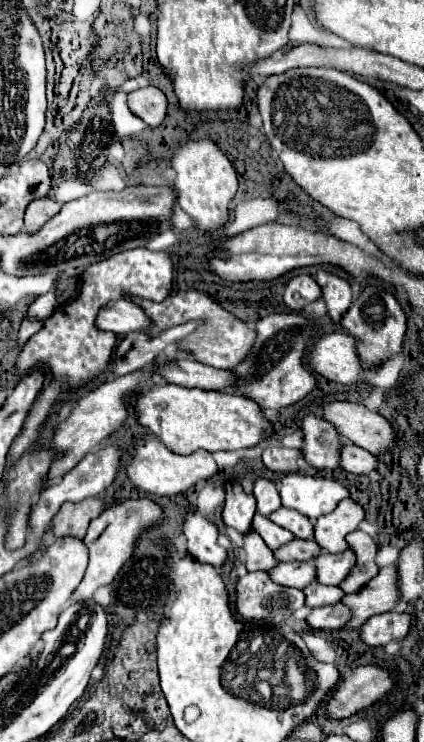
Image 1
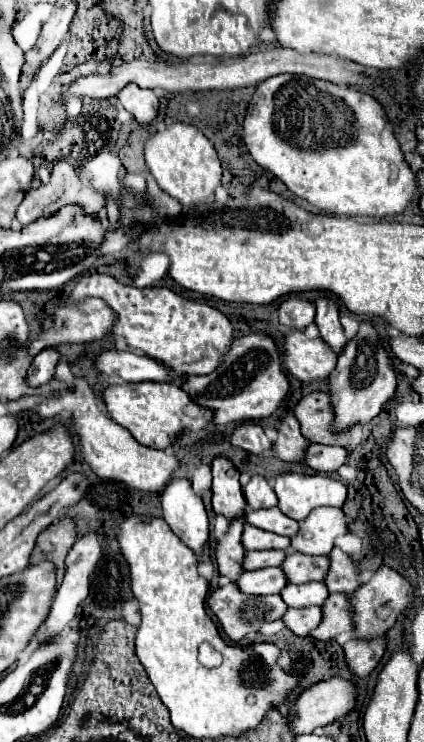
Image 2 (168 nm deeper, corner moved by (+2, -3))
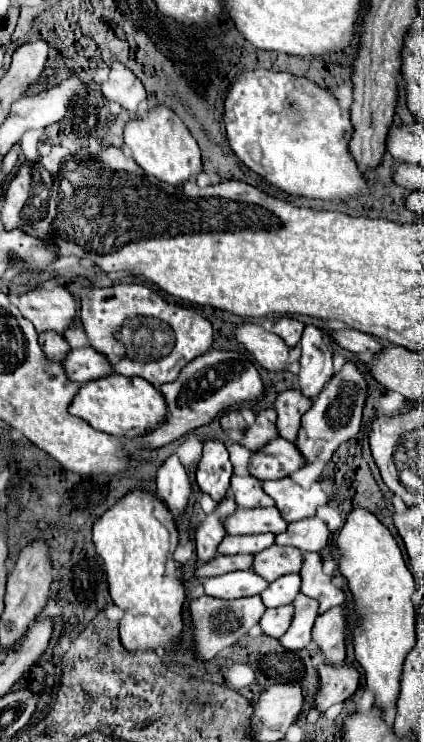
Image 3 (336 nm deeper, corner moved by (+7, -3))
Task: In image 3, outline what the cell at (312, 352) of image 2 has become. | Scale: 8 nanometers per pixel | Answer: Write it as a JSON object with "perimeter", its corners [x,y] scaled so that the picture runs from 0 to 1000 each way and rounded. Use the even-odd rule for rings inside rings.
{"perimeter":[[[568,435],[550,443],[550,457],[568,468],[578,468],[606,492],[616,492],[630,500],[667,500],[682,468],[639,446],[625,446],[606,435]]]}

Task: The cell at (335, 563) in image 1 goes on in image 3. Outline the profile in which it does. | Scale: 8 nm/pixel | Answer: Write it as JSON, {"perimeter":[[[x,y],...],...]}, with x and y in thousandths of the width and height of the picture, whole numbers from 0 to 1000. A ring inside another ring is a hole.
{"perimeter":[[[663,735],[630,737],[625,743],[597,748],[592,767],[639,786],[663,775],[700,772],[710,767],[710,743],[700,743],[696,737],[663,737]]]}

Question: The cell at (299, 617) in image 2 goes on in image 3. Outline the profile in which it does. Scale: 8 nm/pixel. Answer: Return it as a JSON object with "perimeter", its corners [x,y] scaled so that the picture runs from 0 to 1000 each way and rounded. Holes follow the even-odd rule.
{"perimeter":[[[686,815],[649,818],[649,821],[625,823],[625,829],[611,834],[611,845],[630,858],[658,861],[682,848],[686,834],[691,834],[691,818]]]}

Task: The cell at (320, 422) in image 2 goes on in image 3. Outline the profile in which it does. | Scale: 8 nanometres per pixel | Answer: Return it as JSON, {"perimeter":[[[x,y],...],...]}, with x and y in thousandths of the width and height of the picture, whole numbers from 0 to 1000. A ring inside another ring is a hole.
{"perimeter":[[[682,524],[653,532],[644,551],[653,554],[653,584],[677,594],[696,594],[700,581],[710,575],[715,557],[733,549],[733,538],[715,535],[710,527]]]}

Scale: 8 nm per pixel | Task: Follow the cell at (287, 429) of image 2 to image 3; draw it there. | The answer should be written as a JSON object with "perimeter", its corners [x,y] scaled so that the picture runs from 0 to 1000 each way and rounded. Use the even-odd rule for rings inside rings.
{"perimeter":[[[620,551],[601,559],[601,570],[587,573],[573,584],[573,592],[564,594],[564,600],[606,608],[616,605],[625,597],[634,597],[639,592],[653,592],[653,578],[649,578],[649,554],[644,551]]]}

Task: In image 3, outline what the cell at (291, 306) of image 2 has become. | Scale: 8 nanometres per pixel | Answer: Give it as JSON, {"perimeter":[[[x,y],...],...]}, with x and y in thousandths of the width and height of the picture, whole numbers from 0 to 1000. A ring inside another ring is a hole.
{"perimeter":[[[663,427],[663,430],[644,438],[639,446],[644,446],[649,451],[658,451],[682,470],[691,470],[691,468],[705,462],[705,457],[710,457],[715,443],[719,443],[719,438],[705,435],[700,430],[691,430],[691,427]]]}

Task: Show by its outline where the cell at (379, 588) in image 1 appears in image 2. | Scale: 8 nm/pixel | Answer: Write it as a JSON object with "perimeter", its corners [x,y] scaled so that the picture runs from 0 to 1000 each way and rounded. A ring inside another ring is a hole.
{"perimeter":[[[778,799],[774,810],[759,815],[764,832],[750,848],[731,853],[731,858],[750,864],[774,864],[802,853],[835,850],[835,840],[825,840],[825,802],[816,799]]]}

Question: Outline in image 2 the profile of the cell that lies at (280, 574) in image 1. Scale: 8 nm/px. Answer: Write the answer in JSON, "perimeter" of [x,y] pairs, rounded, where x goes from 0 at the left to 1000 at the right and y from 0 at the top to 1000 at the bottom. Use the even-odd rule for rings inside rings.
{"perimeter":[[[632,764],[608,770],[575,770],[557,783],[566,796],[585,802],[642,802],[660,799],[675,791],[675,775],[665,775],[660,764]]]}

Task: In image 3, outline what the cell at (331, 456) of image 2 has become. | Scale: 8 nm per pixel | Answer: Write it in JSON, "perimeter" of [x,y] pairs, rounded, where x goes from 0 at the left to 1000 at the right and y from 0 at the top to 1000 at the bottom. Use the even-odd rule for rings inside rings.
{"perimeter":[[[653,589],[644,594],[634,594],[625,602],[616,602],[616,608],[592,611],[583,635],[601,646],[625,648],[625,646],[682,643],[715,627],[719,627],[719,621],[715,621],[710,611],[700,608],[700,602],[691,597]]]}

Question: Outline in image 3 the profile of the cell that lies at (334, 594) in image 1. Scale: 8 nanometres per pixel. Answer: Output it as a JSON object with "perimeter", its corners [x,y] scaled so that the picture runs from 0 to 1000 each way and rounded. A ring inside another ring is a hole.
{"perimeter":[[[700,772],[667,775],[663,780],[634,786],[634,791],[611,805],[616,805],[616,810],[625,810],[625,818],[682,815],[696,807],[696,802],[705,799],[705,791],[710,791],[710,778]]]}

